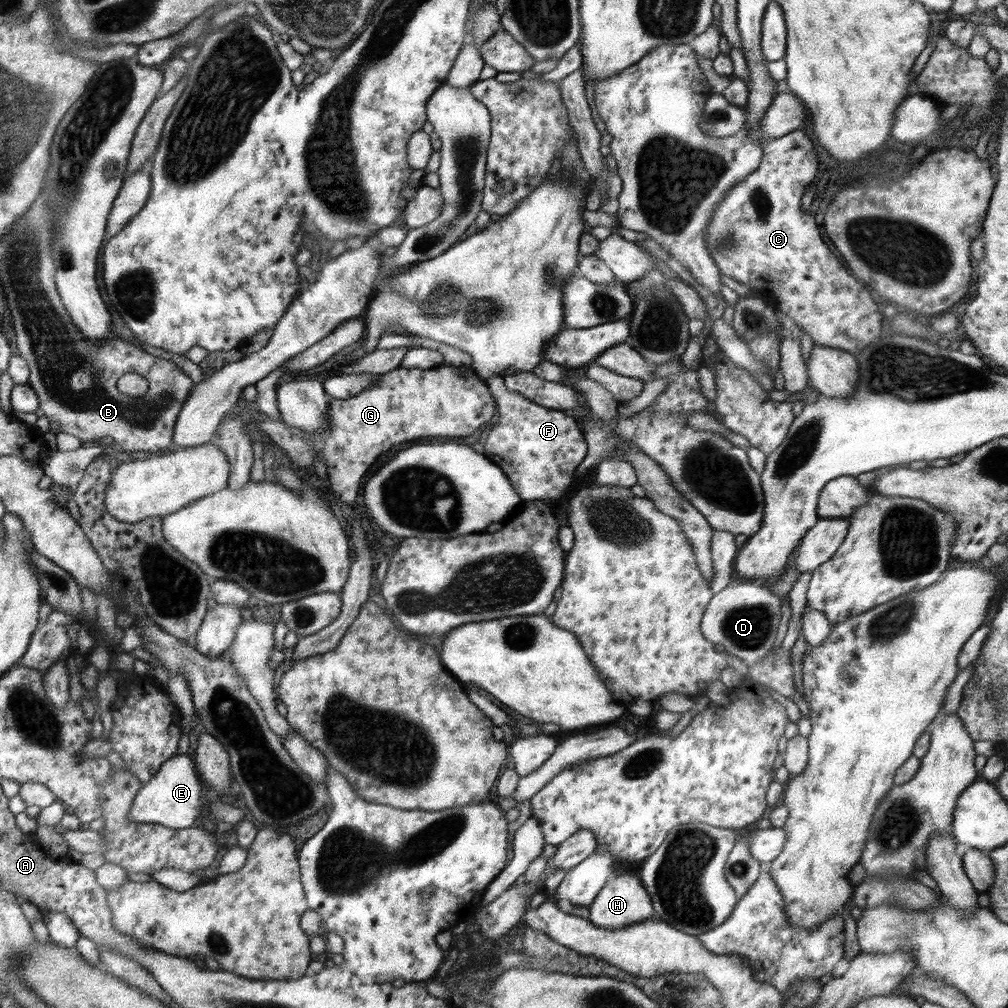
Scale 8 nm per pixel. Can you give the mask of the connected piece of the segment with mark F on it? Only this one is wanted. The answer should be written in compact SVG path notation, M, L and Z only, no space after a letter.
M500 375L492 376L487 386L498 409L498 425L488 434L484 450L488 458L501 466L521 500L560 500L569 495L578 482L576 467L587 455L587 442L580 424L563 411L544 408L508 391Z

